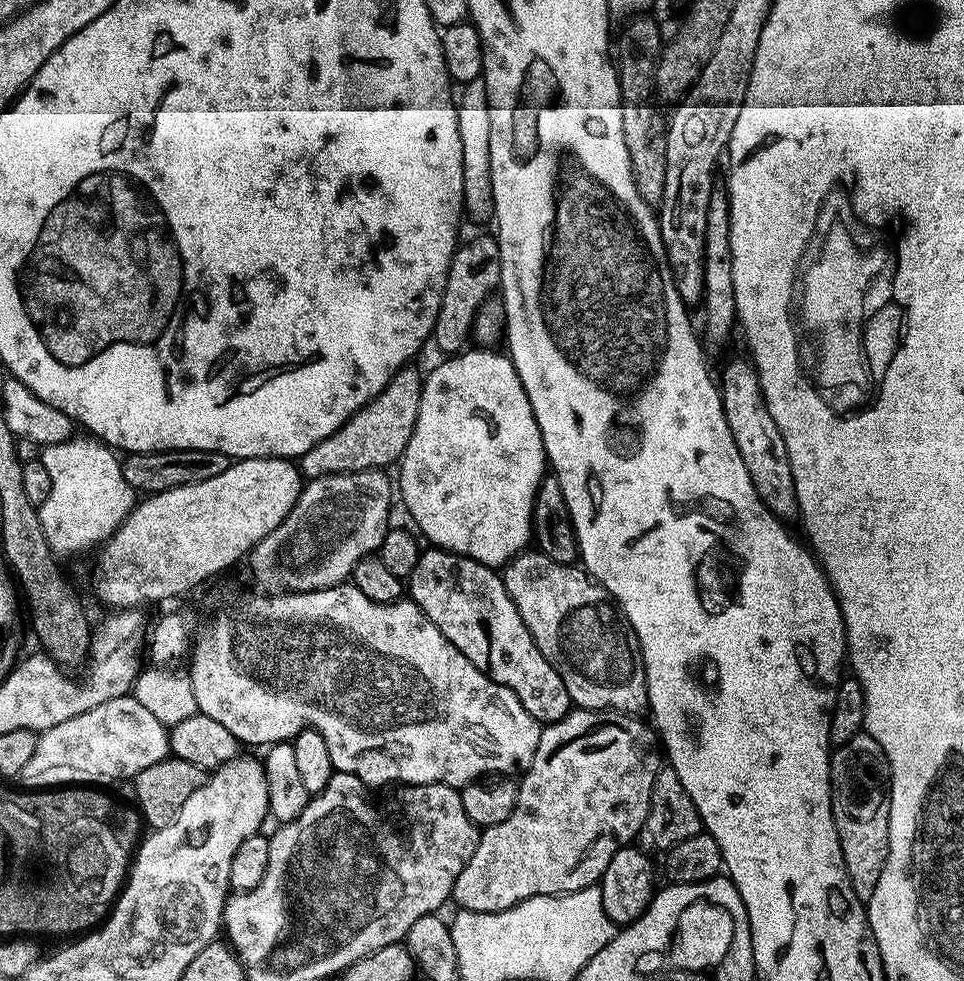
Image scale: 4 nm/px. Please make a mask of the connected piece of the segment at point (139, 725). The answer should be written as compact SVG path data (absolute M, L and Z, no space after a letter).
M132 694L115 696L66 722L39 733L34 754L22 773L36 786L76 786L85 776L88 782L134 778L170 754L169 729L150 714Z

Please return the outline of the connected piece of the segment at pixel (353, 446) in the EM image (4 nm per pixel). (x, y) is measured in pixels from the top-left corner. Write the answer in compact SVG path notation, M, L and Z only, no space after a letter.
M400 370L359 411L341 424L331 436L319 440L309 452L299 457L298 467L305 477L343 474L357 470L376 470L380 464L399 461L416 421L420 405L421 377Z

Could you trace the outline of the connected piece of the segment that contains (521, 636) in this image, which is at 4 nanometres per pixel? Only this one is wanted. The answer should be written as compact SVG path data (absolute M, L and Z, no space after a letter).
M428 546L425 552L423 549L417 555L411 572L412 577L406 580L407 591L408 588L412 591L409 592L410 599L424 611L430 622L434 622L434 626L438 626L438 630L442 630L442 634L446 634L446 638L450 638L450 642L454 642L454 646L458 646L458 650L462 650L462 654L466 654L466 658L470 658L470 662L474 662L474 666L478 666L478 670L485 672L494 682L505 684L531 716L543 718L547 712L555 710L560 696L562 700L565 695L562 678L538 650L526 622L522 622L506 590L501 573L495 567L461 556L459 552L450 552L447 548Z

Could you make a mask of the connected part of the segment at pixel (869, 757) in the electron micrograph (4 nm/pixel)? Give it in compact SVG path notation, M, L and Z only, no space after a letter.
M863 730L855 731L841 744L844 745L837 752L835 749L828 761L832 818L840 839L840 852L844 855L844 869L848 872L852 888L857 896L867 898L872 895L888 853L888 790L890 787L888 759L884 756L882 746L878 746L874 737Z

